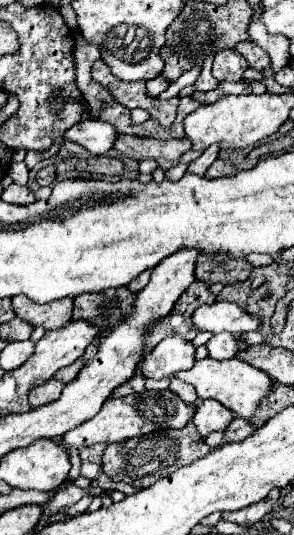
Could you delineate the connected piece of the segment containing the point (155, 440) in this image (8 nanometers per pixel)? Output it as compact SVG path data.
M189 422L189 424L185 424L185 428L179 428L179 430L149 432L149 436L129 438L125 442L109 444L103 452L101 468L115 482L127 482L135 490L143 490L143 488L153 486L157 480L173 474L177 468L187 466L187 464L195 462L197 458L203 458L209 450L211 448L205 444L205 440L193 428L193 422Z

